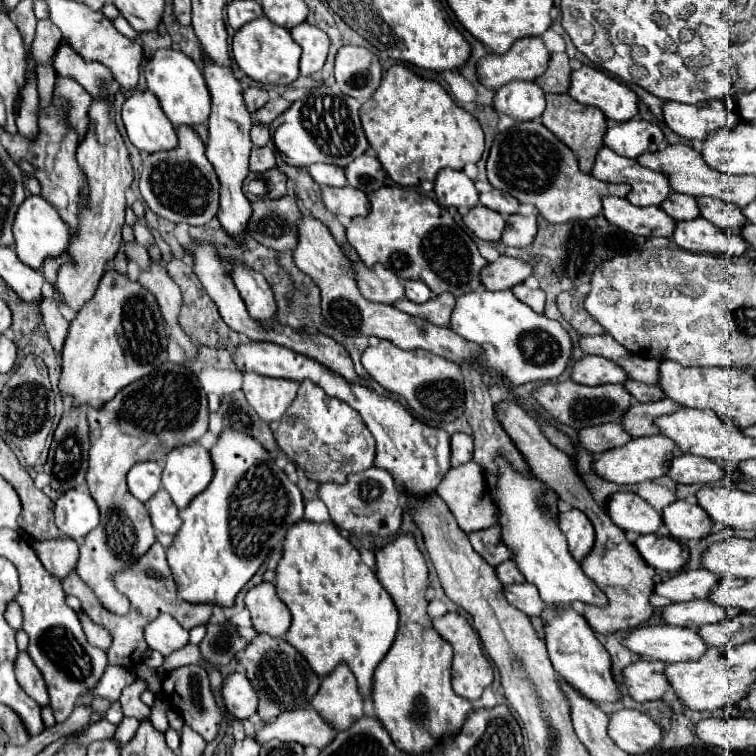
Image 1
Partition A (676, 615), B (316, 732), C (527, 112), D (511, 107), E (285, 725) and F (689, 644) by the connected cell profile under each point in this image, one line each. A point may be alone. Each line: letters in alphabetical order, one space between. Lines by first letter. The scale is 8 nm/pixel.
A
B E
C D
F

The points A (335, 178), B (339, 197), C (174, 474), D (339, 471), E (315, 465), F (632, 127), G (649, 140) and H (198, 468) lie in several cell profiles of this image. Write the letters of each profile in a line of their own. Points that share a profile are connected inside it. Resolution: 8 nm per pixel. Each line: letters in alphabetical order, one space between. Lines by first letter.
A
B
C H
D E
F G

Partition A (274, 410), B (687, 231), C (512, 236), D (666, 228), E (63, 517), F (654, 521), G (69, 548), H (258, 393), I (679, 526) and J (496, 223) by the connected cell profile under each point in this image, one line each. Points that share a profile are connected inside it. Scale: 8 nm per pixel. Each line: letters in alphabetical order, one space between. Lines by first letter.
A H
B
C
D
E
F
G
I
J

